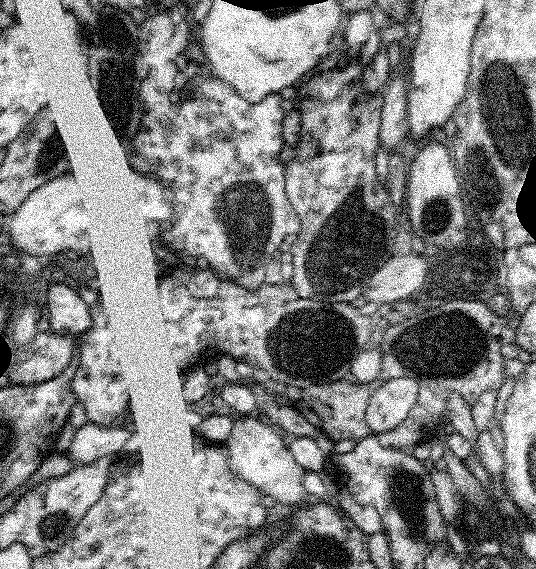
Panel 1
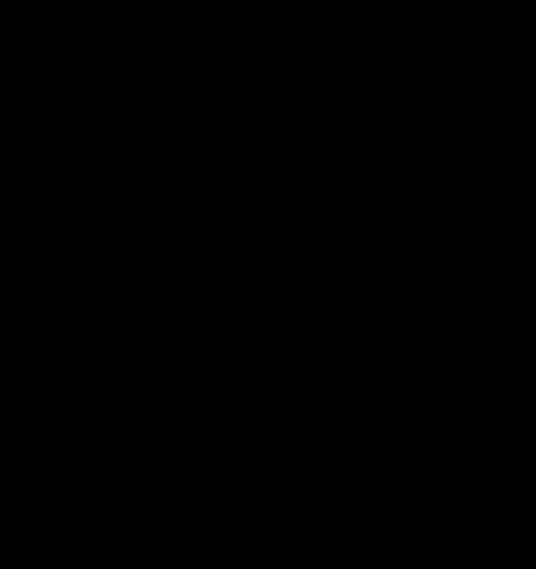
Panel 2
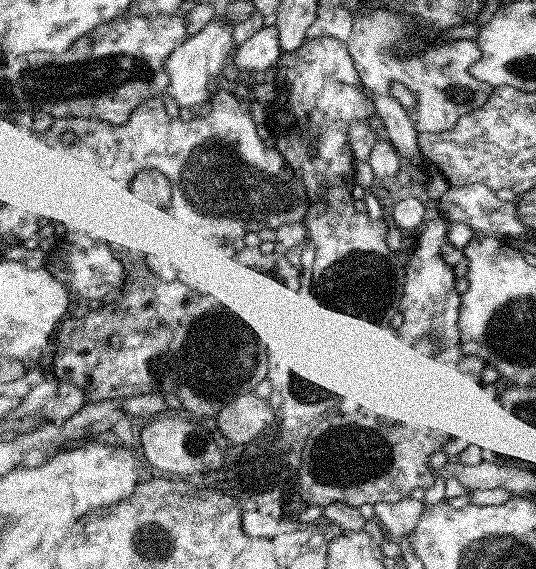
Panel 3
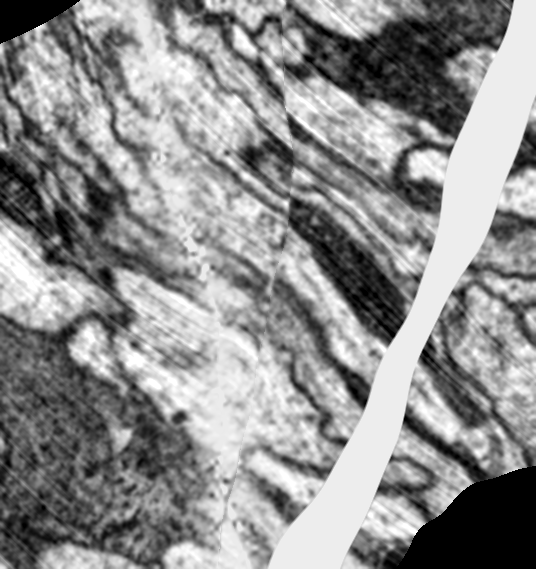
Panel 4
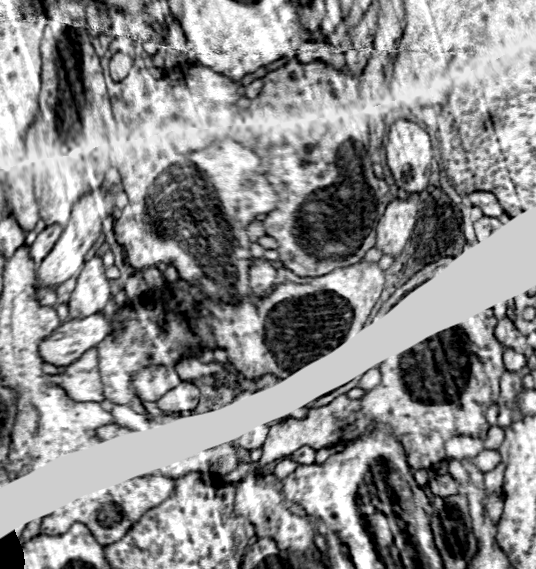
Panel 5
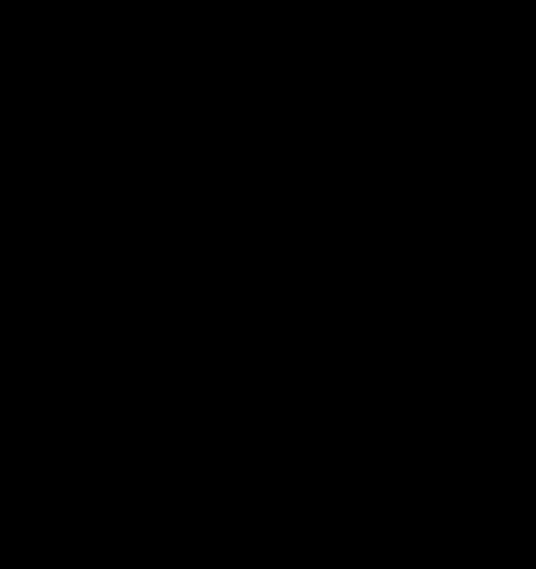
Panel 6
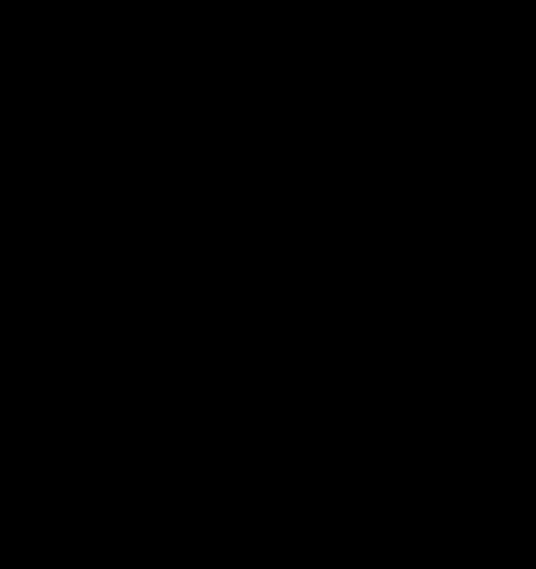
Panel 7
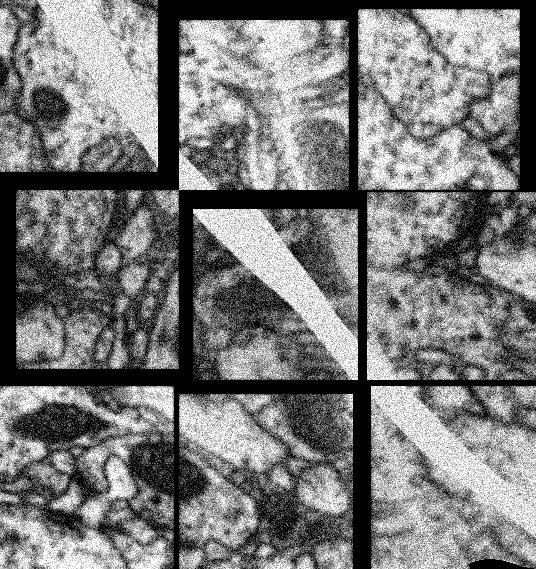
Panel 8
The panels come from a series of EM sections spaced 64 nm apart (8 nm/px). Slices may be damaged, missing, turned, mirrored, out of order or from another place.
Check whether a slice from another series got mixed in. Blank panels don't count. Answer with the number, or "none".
4

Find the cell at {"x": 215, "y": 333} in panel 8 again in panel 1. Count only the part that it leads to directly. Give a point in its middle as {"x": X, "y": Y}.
{"x": 274, "y": 268}

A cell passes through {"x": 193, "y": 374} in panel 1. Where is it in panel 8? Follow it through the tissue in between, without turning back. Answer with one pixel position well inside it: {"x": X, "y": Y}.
{"x": 169, "y": 196}

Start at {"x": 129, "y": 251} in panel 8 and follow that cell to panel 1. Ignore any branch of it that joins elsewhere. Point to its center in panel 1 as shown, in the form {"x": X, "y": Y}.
{"x": 90, "y": 446}

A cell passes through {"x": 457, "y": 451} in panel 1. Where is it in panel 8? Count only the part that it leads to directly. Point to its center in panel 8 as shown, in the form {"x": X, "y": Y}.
{"x": 65, "y": 463}

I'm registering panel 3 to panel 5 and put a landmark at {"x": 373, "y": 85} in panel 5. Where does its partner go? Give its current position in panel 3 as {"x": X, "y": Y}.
{"x": 89, "y": 424}

